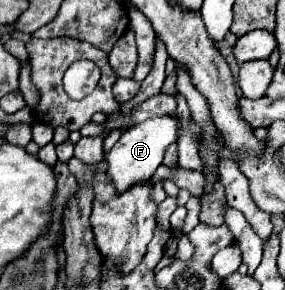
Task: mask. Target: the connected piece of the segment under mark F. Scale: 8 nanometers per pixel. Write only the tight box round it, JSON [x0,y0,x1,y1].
[108,115,178,191]

